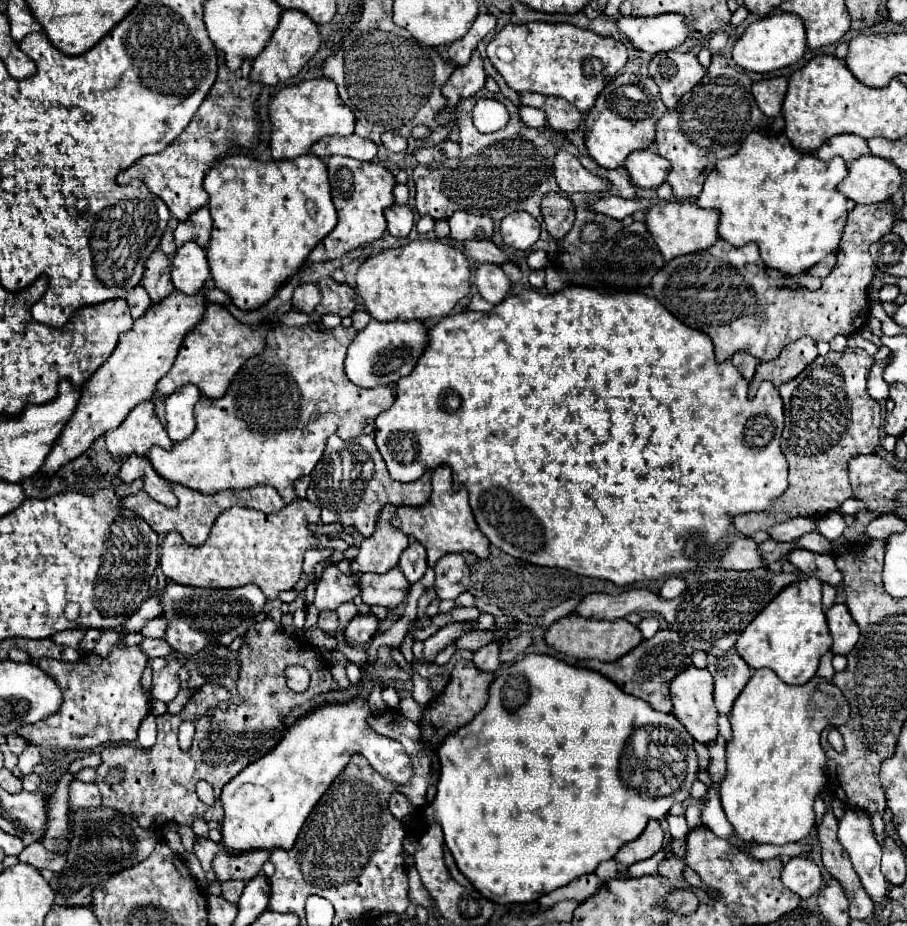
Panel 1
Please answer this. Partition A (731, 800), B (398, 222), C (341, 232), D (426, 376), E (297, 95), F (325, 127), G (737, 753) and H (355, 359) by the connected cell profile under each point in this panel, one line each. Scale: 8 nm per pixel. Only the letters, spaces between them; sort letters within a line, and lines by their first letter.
A G
B
C
D
E F
H

